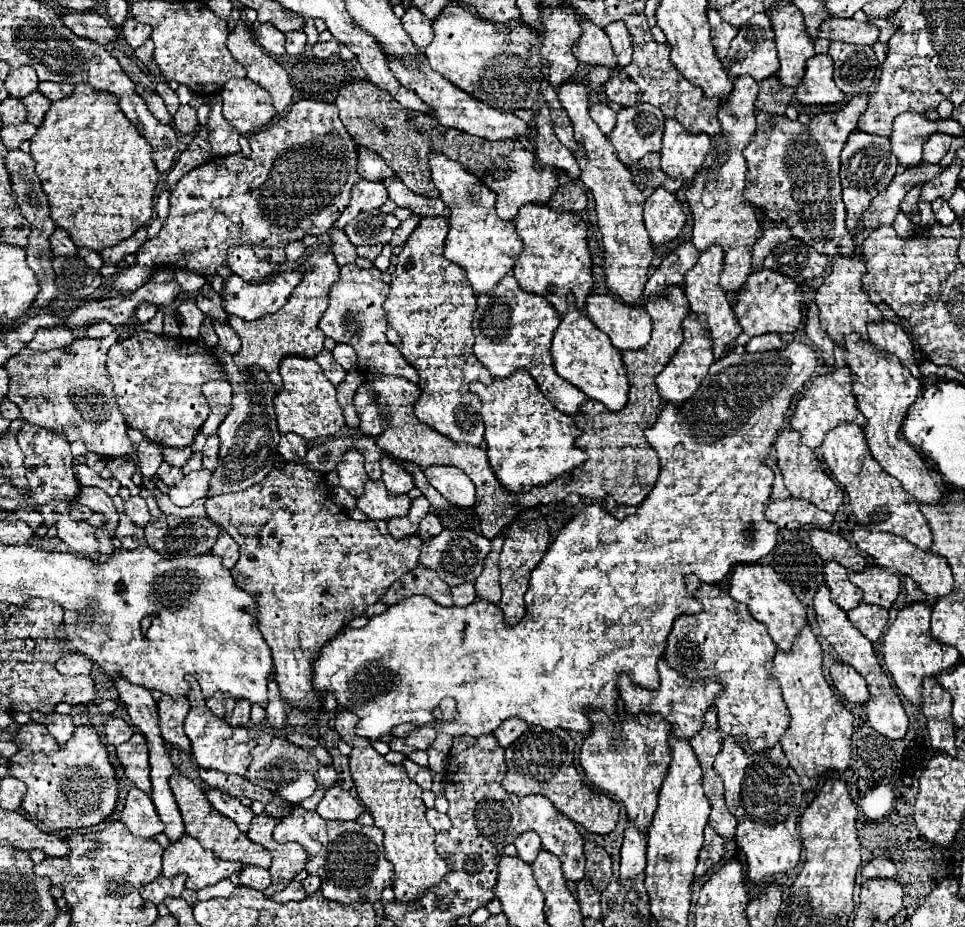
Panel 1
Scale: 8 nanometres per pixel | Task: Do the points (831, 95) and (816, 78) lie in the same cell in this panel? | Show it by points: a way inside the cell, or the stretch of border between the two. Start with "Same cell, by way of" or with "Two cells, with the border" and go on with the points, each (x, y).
Same cell, by way of (821, 89)

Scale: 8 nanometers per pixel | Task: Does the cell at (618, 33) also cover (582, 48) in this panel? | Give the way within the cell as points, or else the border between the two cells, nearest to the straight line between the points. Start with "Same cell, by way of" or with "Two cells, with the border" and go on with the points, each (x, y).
Two cells, with the border (604, 29), (605, 34), (607, 34), (607, 36), (609, 36), (610, 38), (612, 49), (614, 50), (614, 55), (618, 58), (617, 69)

